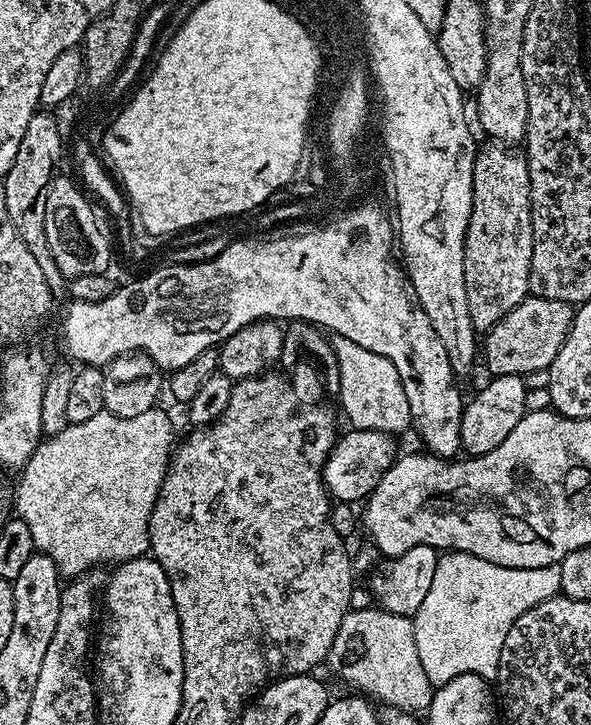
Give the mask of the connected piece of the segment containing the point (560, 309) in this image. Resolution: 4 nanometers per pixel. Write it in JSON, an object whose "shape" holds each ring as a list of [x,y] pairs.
{"shape":[[[527,295],[514,310],[510,310],[497,324],[487,329],[482,340],[482,364],[488,367],[487,375],[522,376],[528,372],[543,373],[554,362],[558,350],[570,326],[574,315],[573,305],[557,300],[547,300]]]}

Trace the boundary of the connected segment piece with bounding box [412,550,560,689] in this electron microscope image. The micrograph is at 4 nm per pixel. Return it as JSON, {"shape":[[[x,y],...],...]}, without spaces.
{"shape":[[[445,551],[436,561],[430,590],[417,606],[412,620],[418,659],[422,661],[422,670],[426,670],[426,678],[430,678],[433,689],[441,688],[464,674],[478,675],[489,682],[495,681],[498,662],[502,658],[502,645],[506,643],[506,634],[510,634],[510,626],[514,626],[514,622],[518,622],[518,618],[522,618],[526,610],[546,602],[559,592],[559,564],[541,568],[511,568],[486,562],[486,558],[478,558],[474,554]]]}

